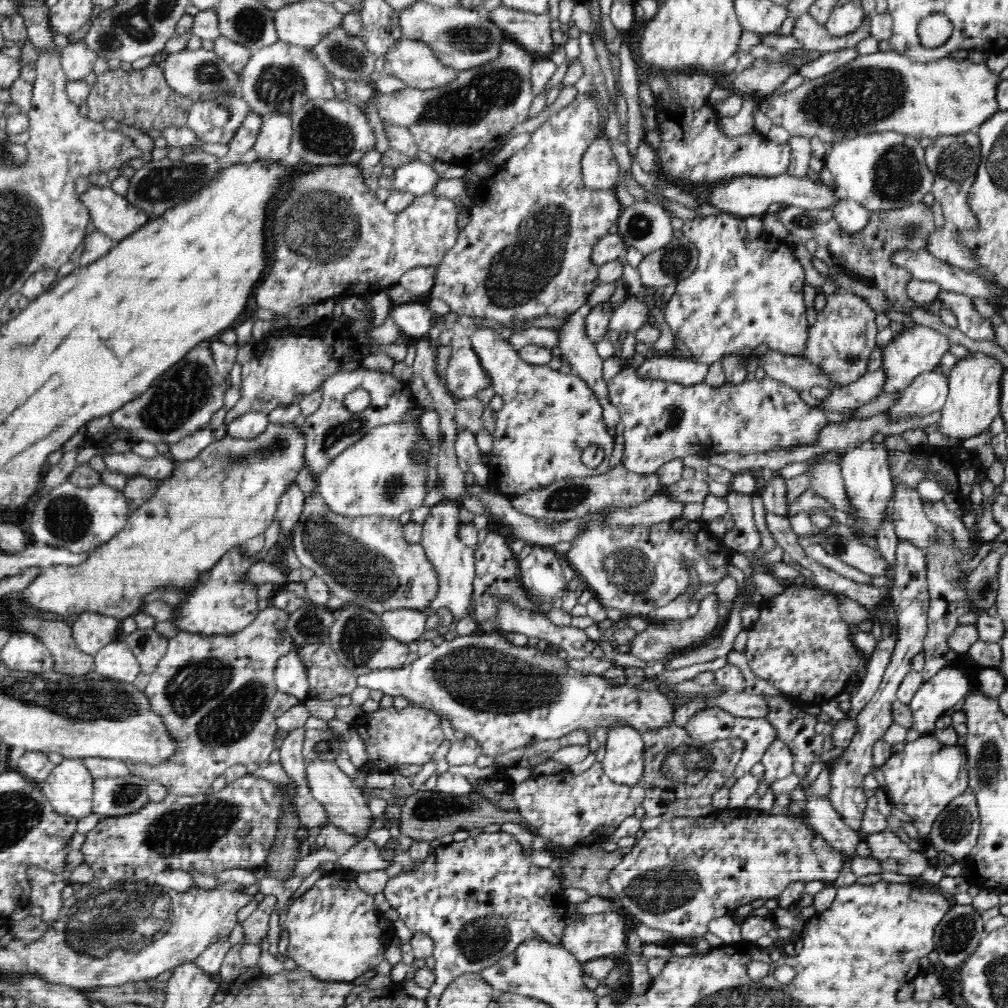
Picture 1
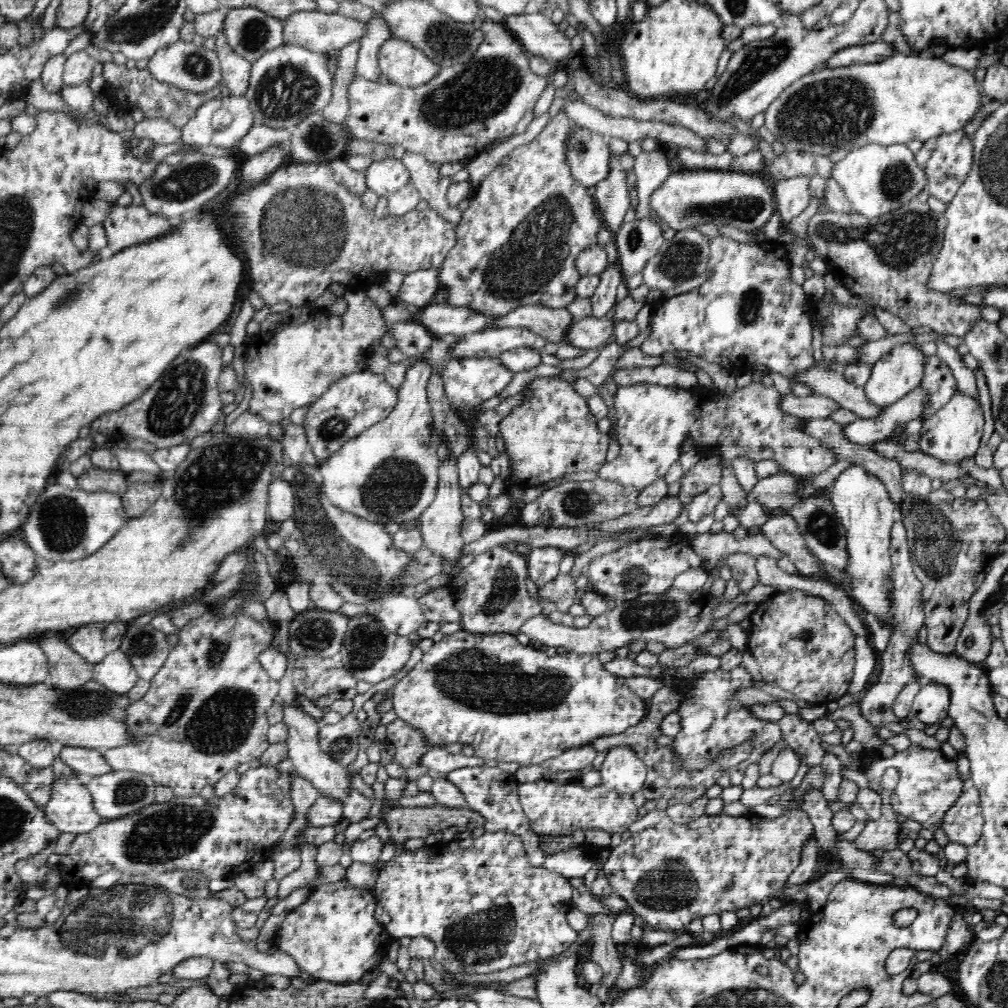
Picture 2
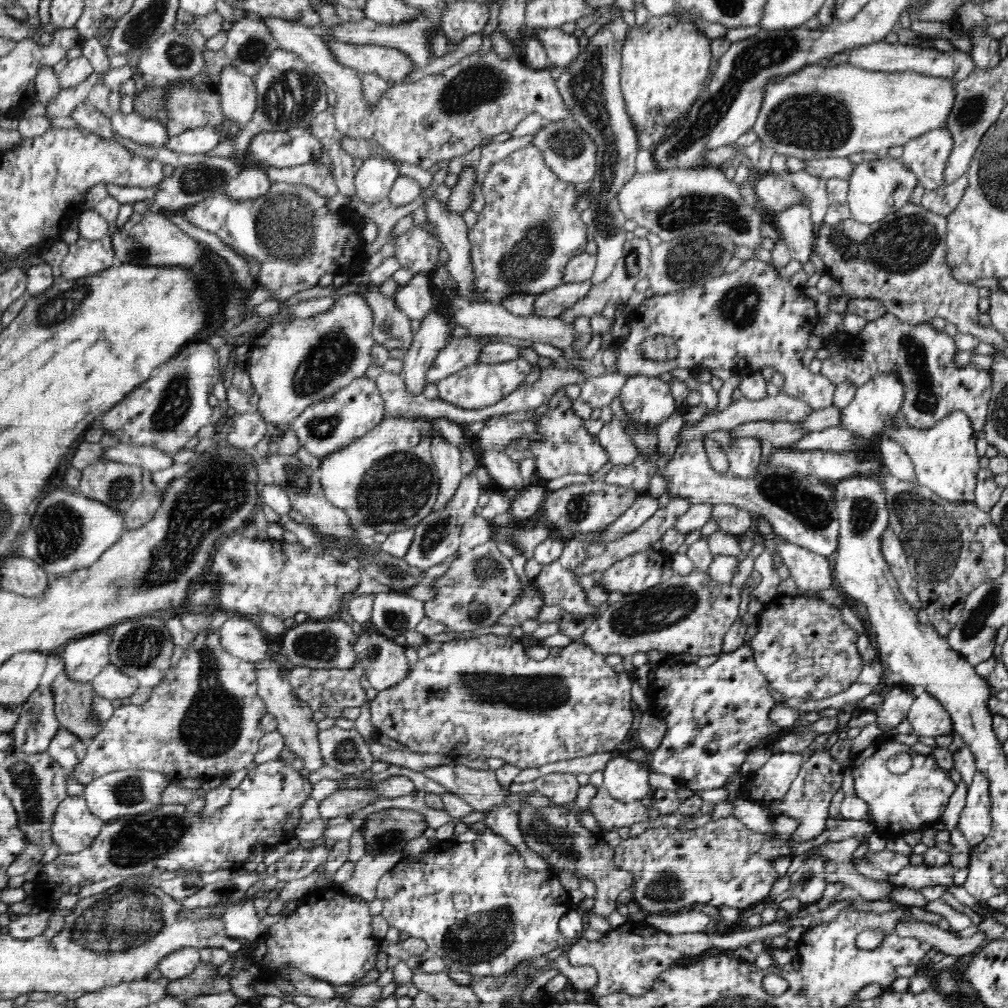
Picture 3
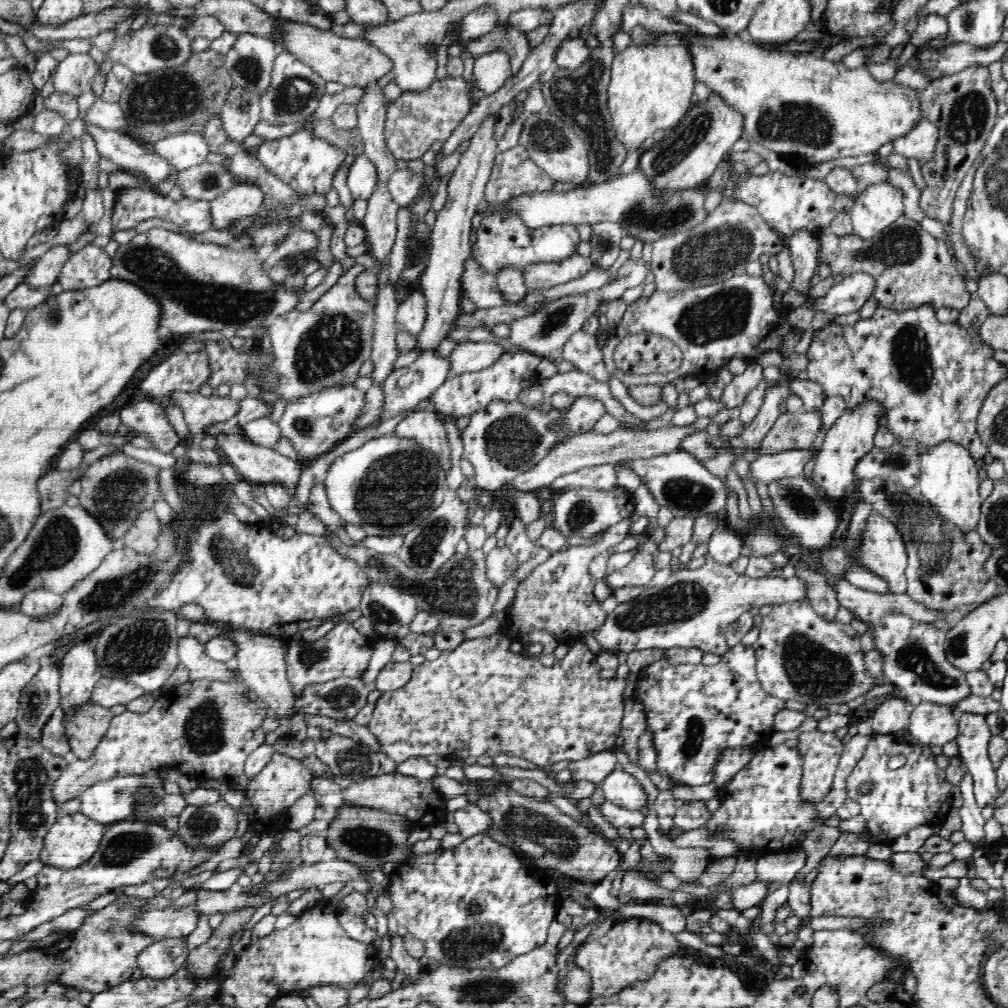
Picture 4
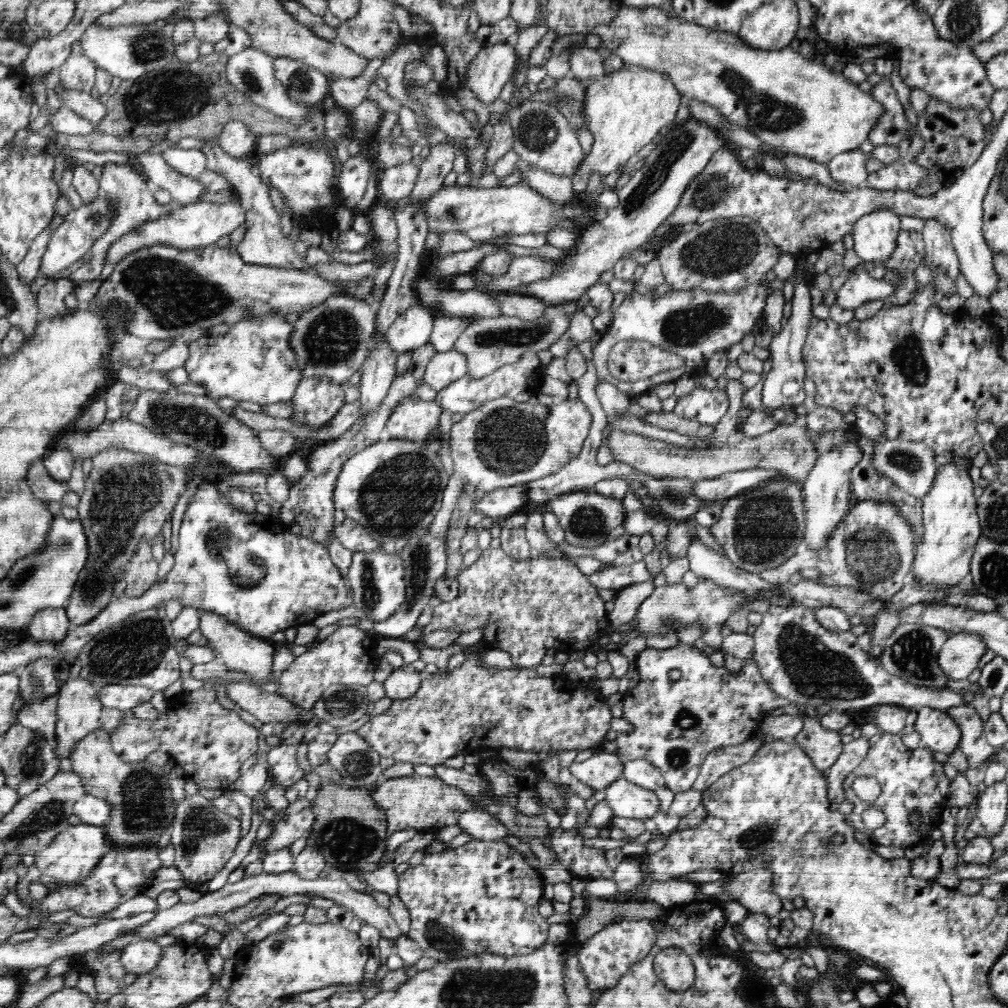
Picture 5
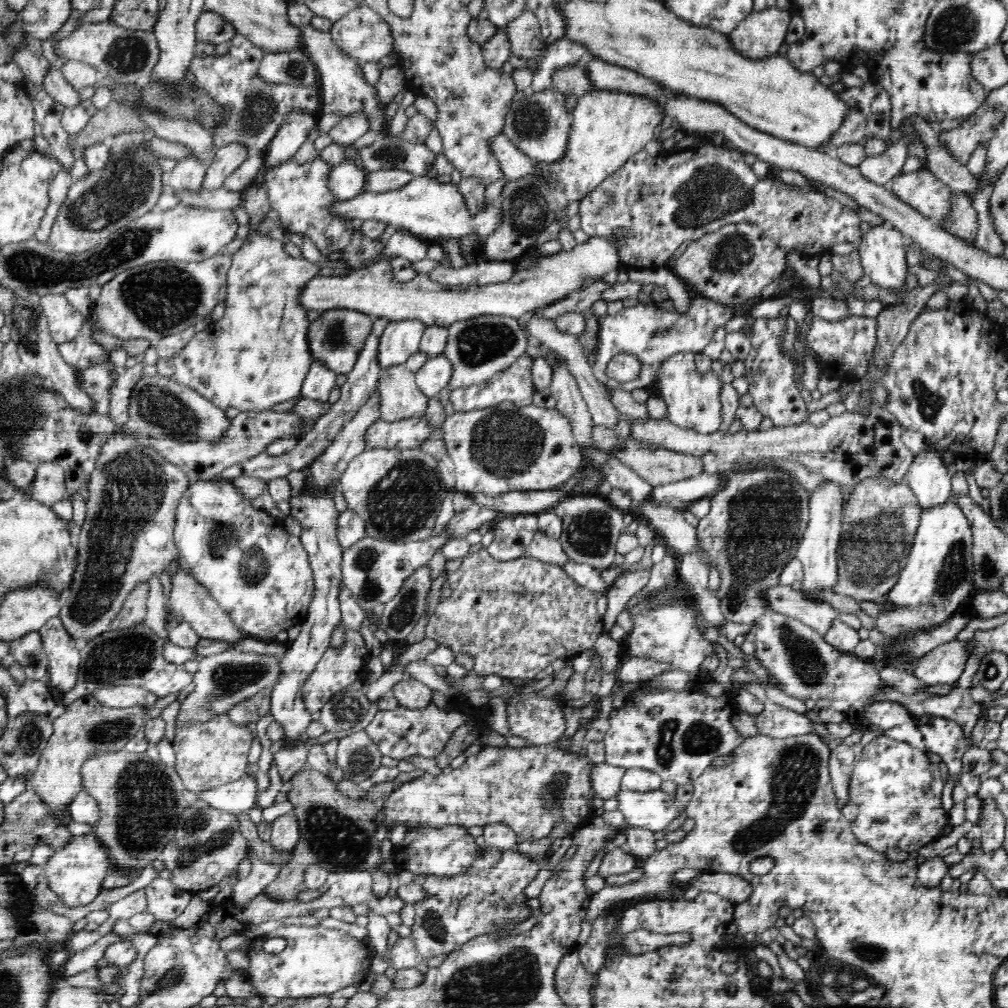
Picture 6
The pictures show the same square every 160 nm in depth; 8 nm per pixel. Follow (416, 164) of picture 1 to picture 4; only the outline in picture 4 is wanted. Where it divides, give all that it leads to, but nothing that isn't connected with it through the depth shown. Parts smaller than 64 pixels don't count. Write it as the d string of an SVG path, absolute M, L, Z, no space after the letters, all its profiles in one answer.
M363 154L354 159L347 176L347 186L354 201L366 203L368 198L372 198L376 190L377 174L374 163Z

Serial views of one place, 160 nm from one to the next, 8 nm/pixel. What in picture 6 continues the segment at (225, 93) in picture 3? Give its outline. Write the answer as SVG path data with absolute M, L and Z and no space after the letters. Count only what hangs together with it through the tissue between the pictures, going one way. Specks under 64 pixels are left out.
M233 143L215 150L213 161L208 164L203 178L203 187L206 191L223 188L224 180L230 176L250 156L249 150Z

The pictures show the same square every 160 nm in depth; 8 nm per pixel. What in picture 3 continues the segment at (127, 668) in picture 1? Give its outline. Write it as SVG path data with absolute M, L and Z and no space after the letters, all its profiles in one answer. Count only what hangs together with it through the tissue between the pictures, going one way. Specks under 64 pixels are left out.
M113 664L104 666L91 684L96 696L107 698L116 704L124 703L140 689L136 678L126 676Z

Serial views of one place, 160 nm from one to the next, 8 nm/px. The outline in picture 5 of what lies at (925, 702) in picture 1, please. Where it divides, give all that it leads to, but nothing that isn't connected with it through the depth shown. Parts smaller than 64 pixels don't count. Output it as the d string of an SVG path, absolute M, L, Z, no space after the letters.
M928 706L917 708L915 730L921 736L920 745L931 752L952 754L959 748L960 727L942 709L933 709Z

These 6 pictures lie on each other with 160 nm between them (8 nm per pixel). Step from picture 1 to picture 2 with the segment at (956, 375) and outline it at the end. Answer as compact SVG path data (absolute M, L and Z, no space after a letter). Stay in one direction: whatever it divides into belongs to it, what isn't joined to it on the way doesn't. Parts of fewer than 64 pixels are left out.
M956 390L956 394L948 403L942 406L936 414L932 414L928 420L923 421L920 440L918 440L920 452L929 454L946 464L960 464L964 458L974 457L984 428L982 413L979 401Z

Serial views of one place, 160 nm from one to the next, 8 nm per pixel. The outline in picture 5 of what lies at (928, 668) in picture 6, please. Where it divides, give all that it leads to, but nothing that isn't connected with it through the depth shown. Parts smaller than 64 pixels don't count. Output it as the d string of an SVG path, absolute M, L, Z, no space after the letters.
M958 632L942 645L937 660L942 673L948 679L965 680L976 669L987 649L985 642L979 636L969 632Z

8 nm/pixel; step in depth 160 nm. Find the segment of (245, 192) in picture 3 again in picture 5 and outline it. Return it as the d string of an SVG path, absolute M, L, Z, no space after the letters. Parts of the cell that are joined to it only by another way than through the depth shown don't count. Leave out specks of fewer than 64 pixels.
M236 195L225 204L198 202L175 206L174 212L143 222L137 229L114 240L107 250L106 261L116 264L128 254L148 248L148 246L156 246L156 244L167 244L182 252L195 249L205 250L208 246L215 245L222 236L228 236L240 225L244 225L245 215L246 211L242 209L242 203Z

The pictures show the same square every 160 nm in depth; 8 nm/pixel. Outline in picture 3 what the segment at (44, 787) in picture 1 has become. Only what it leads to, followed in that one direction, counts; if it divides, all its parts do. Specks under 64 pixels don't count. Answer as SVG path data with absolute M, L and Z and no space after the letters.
M67 795L56 806L51 837L61 854L76 854L94 842L105 823L90 812L83 796Z

